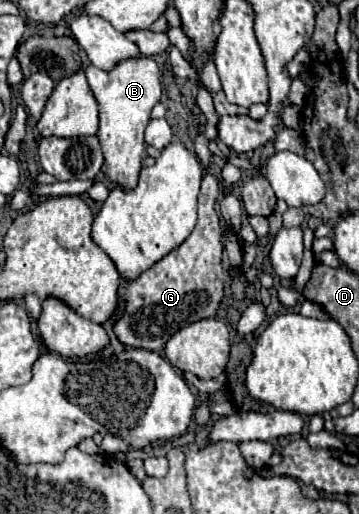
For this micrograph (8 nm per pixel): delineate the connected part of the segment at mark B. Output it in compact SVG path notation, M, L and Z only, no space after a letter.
M134 56L118 62L108 72L96 66L88 66L86 78L100 108L98 140L104 150L106 174L118 186L134 188L146 152L144 128L150 122L150 112L162 94L158 64L150 56Z

